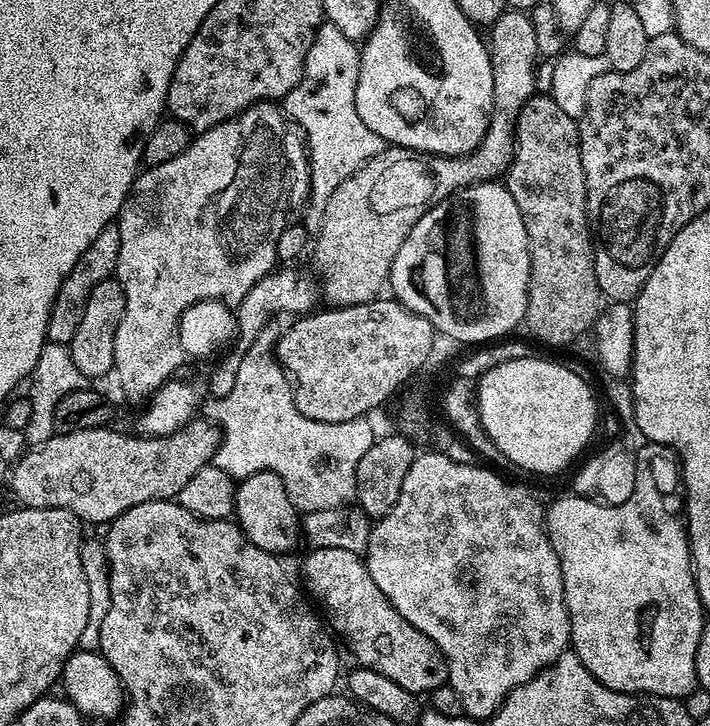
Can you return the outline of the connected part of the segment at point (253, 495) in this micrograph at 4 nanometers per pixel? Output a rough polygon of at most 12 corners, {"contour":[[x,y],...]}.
{"contour":[[282,478],[236,486],[235,523],[262,550],[288,552],[302,516]]}

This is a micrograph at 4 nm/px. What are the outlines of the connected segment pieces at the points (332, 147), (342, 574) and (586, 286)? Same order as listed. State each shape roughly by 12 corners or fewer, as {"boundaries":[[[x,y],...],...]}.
{"boundaries":[[[323,23],[282,111],[304,131],[302,223],[384,151],[358,118],[357,45]],[[313,548],[303,587],[359,667],[431,694],[448,663],[361,553]],[[551,95],[506,173],[530,246],[526,328],[552,348],[602,309],[580,125]]]}

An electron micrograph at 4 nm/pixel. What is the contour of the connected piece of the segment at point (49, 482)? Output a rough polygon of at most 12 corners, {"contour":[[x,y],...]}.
{"contour":[[222,433],[54,434],[10,472],[25,508],[107,526],[179,497]]}

